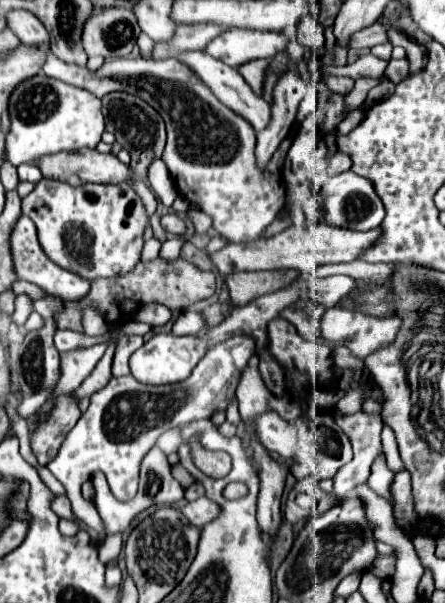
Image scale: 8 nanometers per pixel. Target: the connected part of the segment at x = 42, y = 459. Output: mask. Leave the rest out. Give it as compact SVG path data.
M69 394L57 398L55 410L49 416L45 416L47 420L41 418L41 422L35 426L31 434L31 448L41 466L55 458L55 454L59 452L59 444L63 442L67 432L75 426L79 416L81 416L79 406L75 400L71 400Z

